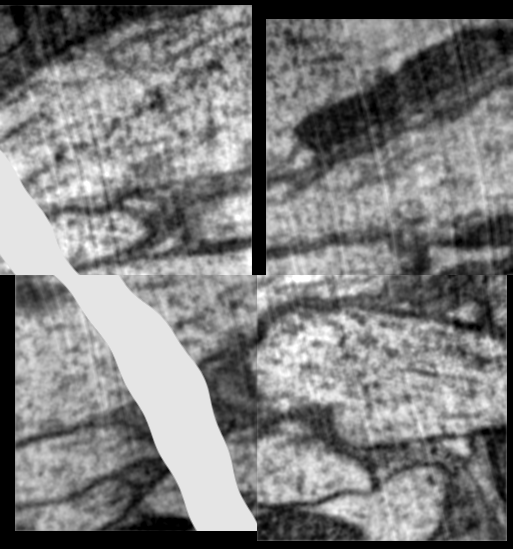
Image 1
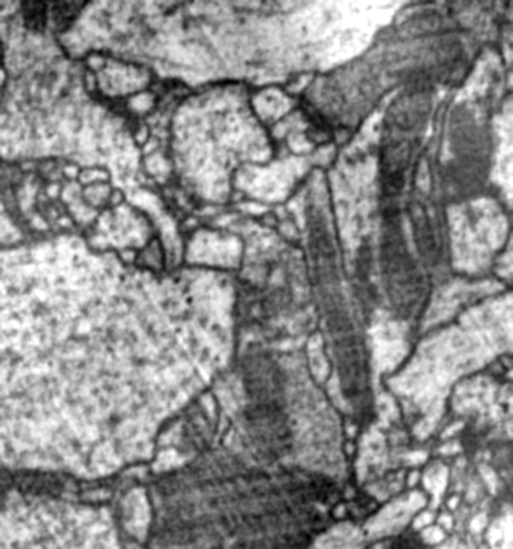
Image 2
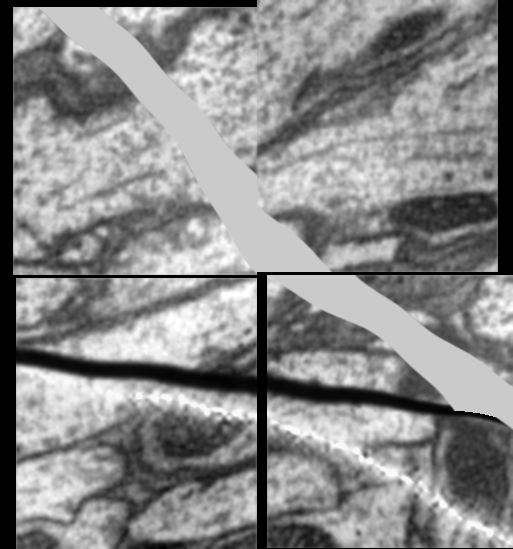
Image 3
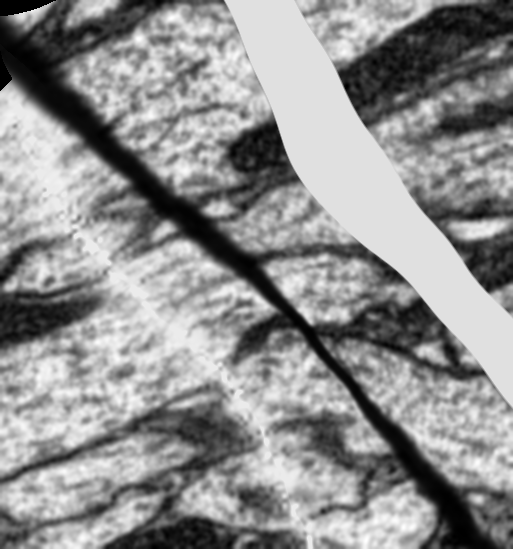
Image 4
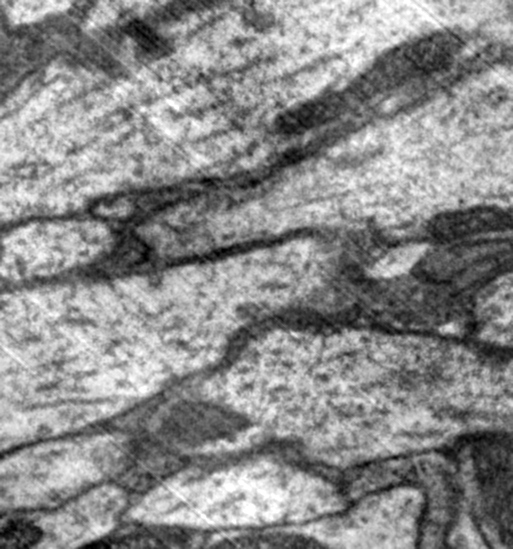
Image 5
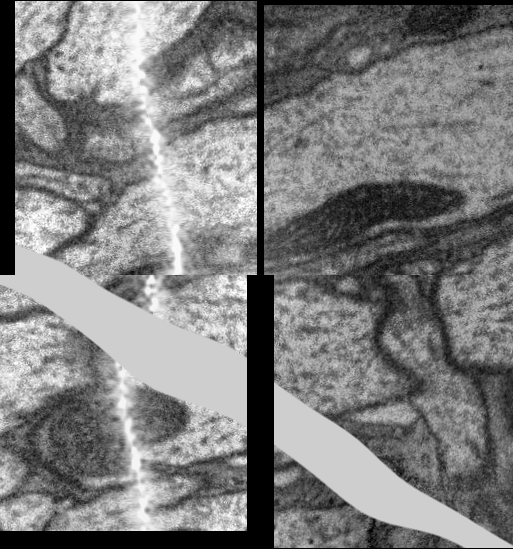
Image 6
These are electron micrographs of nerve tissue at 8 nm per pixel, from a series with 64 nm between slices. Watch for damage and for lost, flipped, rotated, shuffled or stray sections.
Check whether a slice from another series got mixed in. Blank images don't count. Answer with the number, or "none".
2

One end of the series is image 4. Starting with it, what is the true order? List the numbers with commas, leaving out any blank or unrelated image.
4, 1, 5, 3, 6

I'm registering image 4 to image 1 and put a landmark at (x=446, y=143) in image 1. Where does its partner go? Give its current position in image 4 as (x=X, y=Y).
(x=424, y=123)

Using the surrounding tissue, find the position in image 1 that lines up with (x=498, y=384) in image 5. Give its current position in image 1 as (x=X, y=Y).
(x=500, y=370)

